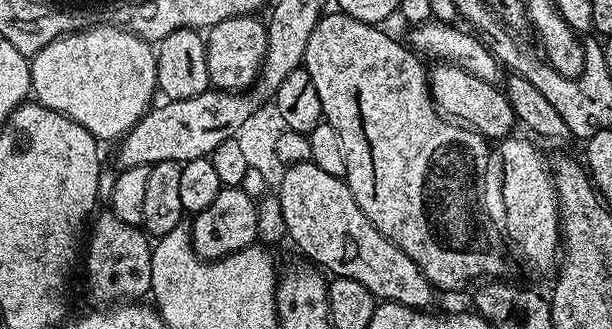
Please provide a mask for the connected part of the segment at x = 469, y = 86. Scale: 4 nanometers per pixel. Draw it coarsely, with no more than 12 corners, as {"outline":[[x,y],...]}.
{"outline":[[439,62],[429,83],[442,115],[491,142],[516,131],[506,91]]}

